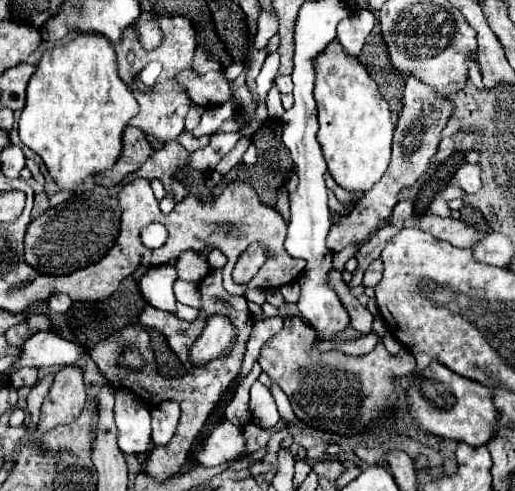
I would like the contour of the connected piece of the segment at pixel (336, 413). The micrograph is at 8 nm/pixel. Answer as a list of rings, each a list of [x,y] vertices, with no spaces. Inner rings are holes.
[[[287,317],[283,329],[261,347],[259,365],[285,391],[295,415],[307,425],[319,429],[353,433],[373,425],[381,411],[391,409],[397,403],[391,377],[415,371],[415,359],[409,355],[409,351],[391,355],[383,341],[379,341],[371,353],[361,357],[349,357],[341,351],[315,353],[311,349],[313,341],[315,331],[309,327],[309,323],[305,323],[301,317]]]

